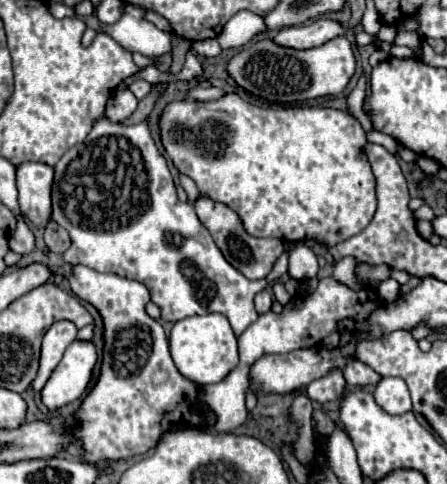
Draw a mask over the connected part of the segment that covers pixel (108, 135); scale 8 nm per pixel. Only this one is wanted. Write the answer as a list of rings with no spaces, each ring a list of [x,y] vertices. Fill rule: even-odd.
[[[106,116],[100,118],[88,138],[80,146],[68,150],[68,154],[64,154],[54,170],[56,174],[52,184],[50,218],[66,228],[72,240],[62,258],[68,264],[84,264],[98,272],[114,272],[146,284],[152,302],[160,308],[164,322],[174,324],[188,316],[218,312],[228,318],[234,334],[240,336],[258,318],[254,310],[254,296],[264,290],[268,282],[274,282],[288,270],[287,251],[276,260],[270,276],[256,282],[244,278],[242,272],[226,262],[208,228],[198,220],[194,206],[178,200],[172,174],[168,170],[166,158],[152,140],[148,120],[134,126],[122,126],[110,122]]]

